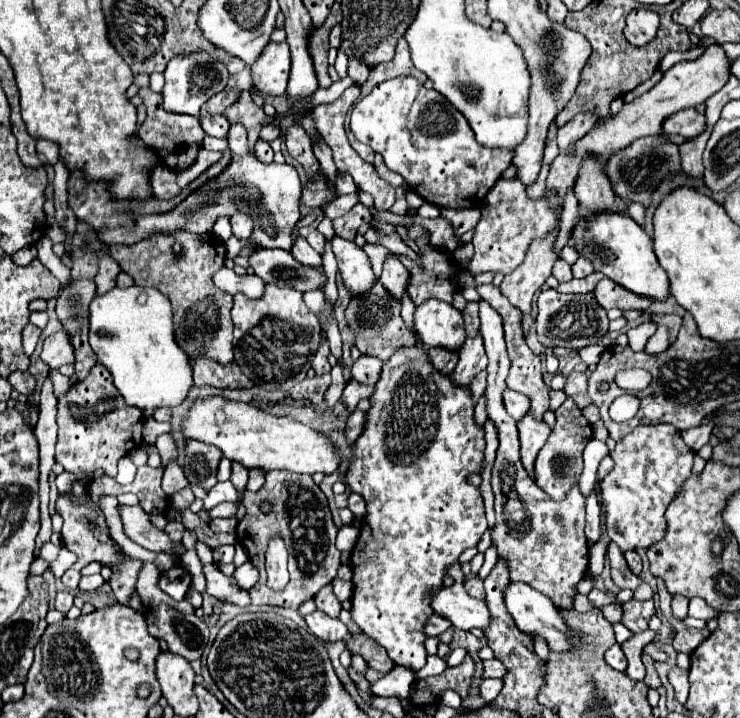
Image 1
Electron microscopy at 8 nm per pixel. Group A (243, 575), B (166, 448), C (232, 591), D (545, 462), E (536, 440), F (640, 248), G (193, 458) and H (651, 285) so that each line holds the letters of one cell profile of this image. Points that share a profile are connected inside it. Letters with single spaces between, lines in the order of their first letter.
A
B
C
D
E
F H
G

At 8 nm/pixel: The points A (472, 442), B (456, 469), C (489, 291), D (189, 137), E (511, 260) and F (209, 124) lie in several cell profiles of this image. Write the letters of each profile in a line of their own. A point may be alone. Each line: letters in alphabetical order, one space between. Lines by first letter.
A B
C
D
E
F

